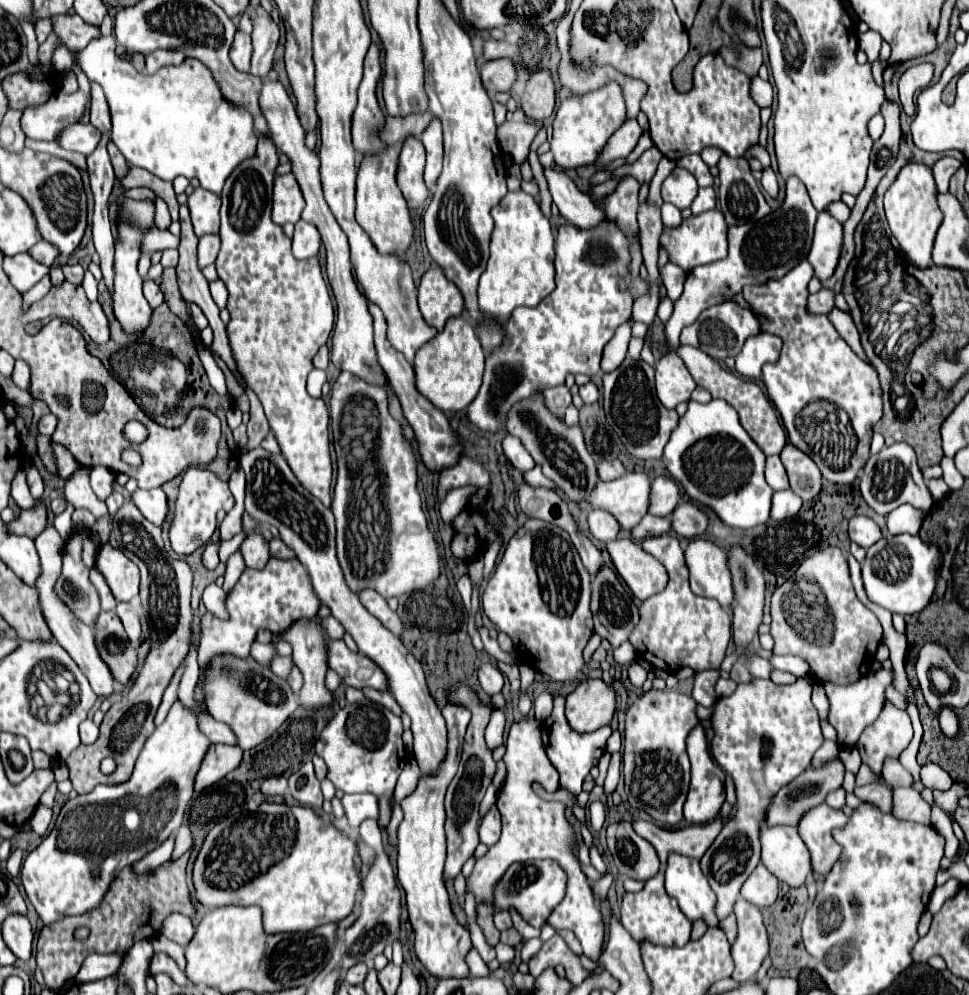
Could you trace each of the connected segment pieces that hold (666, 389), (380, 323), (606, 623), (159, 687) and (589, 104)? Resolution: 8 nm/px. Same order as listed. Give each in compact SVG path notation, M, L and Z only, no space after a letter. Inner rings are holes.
M674 351L662 355L656 363L656 393L658 399L668 407L674 409L678 403L688 401L690 393L696 389L696 381L688 373L682 357Z
M368 301L368 311L374 319L374 345L376 345L376 353L378 353L378 361L396 393L396 397L400 399L400 405L402 405L402 411L404 411L404 417L406 421L410 423L410 427L414 429L416 433L416 439L418 439L418 455L420 459L424 461L424 465L432 471L440 471L444 467L452 467L458 457L460 457L460 445L456 441L456 435L452 433L450 425L448 425L448 419L446 415L436 409L426 397L420 395L420 391L416 389L416 373L414 373L414 367L408 365L408 361L404 359L402 353L396 353L396 349L392 349L392 345L388 343L386 339L386 331L388 331L388 325L384 321L384 313L380 311L378 305L374 305L372 301Z
M602 565L598 569L598 573L592 575L592 601L590 601L590 609L594 615L594 629L602 639L608 639L612 649L620 647L624 641L628 641L630 633L634 631L634 627L640 621L640 611L638 605L628 589L628 585L624 585L624 581L620 579L620 575L608 567Z
M124 507L112 517L112 537L118 547L140 567L142 585L140 597L144 611L148 611L148 621L152 627L152 649L144 667L138 671L138 679L132 685L126 699L122 699L120 709L108 709L104 721L100 725L100 737L92 745L80 745L68 757L66 765L70 767L70 781L78 793L88 793L96 785L120 785L126 783L132 775L134 763L146 743L146 739L154 731L154 713L160 705L162 693L180 667L184 655L190 647L190 627L192 627L192 611L190 611L190 589L192 589L192 571L188 563L172 559L166 549L160 549L154 541L156 533L148 535L148 529L156 529L142 513L124 513ZM104 757L114 757L116 771L104 775L98 767Z
M608 81L604 87L584 93L584 95L568 95L562 99L556 117L554 117L554 135L550 141L554 163L560 169L582 167L596 161L596 155L602 153L608 139L616 129L626 121L626 101L620 85L616 81Z

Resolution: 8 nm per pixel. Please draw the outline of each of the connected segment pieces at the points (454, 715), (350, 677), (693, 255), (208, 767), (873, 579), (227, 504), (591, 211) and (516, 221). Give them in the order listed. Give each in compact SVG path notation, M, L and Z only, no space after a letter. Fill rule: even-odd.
M446 705L442 709L442 715L448 725L448 755L444 759L444 765L440 765L436 773L420 777L416 789L398 803L404 813L404 819L400 821L398 833L396 833L398 881L406 891L406 907L408 907L410 923L414 929L414 953L418 961L436 979L448 979L448 977L462 979L462 977L470 977L466 953L472 949L472 941L470 941L468 929L456 921L450 909L444 881L442 881L442 869L446 861L444 799L450 781L458 769L458 759L462 749L460 745L462 745L470 715L466 709L454 707L454 705Z
M326 637L326 663L328 669L336 671L350 687L374 687L380 691L388 689L386 677L380 667L376 667L376 663L372 663L368 657L352 653L342 639Z
M712 209L708 213L702 215L692 215L688 219L684 219L678 227L662 227L662 235L660 235L660 247L666 249L668 253L668 261L682 267L686 273L690 273L694 267L698 265L708 265L714 261L720 261L728 255L728 225L725 217L718 209Z
M212 745L204 757L200 773L196 775L196 793L222 781L242 763L242 749L230 745Z
M904 533L882 537L866 551L866 559L862 563L862 581L870 601L898 615L914 615L932 601L938 571L940 549L930 541L922 541L918 535Z
M190 467L184 473L184 479L180 483L180 493L176 501L176 517L170 527L170 545L178 555L190 555L198 547L202 547L216 529L216 513L220 509L230 511L234 505L234 497L228 489L228 483L218 479L212 471Z
M544 167L544 177L548 181L550 195L560 209L560 215L566 217L570 223L588 229L604 219L602 211L590 201L586 193L582 193L574 181L554 167Z
M508 191L498 207L492 207L494 231L490 239L488 267L480 277L480 309L506 323L518 305L536 307L554 289L554 235L538 201L520 191Z

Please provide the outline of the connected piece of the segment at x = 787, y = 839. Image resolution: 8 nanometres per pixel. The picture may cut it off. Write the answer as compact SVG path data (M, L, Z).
M762 823L760 843L762 863L778 881L790 887L800 887L806 881L812 871L810 853L794 827L768 827Z

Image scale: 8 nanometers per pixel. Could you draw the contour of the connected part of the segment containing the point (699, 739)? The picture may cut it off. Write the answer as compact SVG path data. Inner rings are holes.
M700 723L690 731L690 735L686 739L686 751L688 751L688 757L692 763L692 781L690 781L690 791L688 791L688 797L684 803L684 819L690 825L708 823L718 815L718 811L726 799L726 791L724 791L724 777L726 775L720 769L720 765L712 759L710 749L708 749L708 741L706 741L706 733Z

